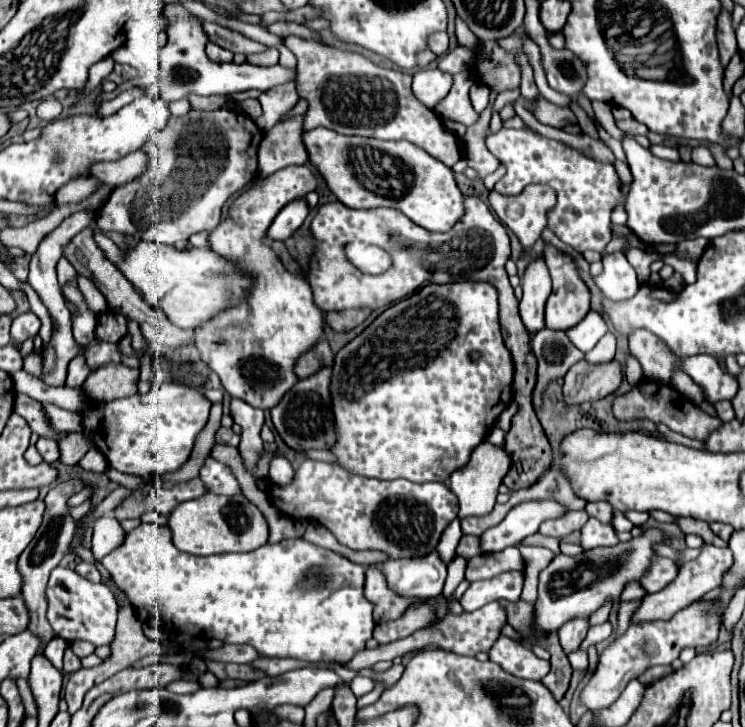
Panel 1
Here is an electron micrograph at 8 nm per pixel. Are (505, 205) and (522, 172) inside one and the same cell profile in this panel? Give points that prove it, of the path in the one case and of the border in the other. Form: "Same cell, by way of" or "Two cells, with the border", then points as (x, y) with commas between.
Two cells, with the border (494, 190), (500, 194), (511, 196), (521, 194), (522, 190), (527, 189), (529, 185), (550, 186), (555, 192), (555, 204), (547, 211), (547, 227)

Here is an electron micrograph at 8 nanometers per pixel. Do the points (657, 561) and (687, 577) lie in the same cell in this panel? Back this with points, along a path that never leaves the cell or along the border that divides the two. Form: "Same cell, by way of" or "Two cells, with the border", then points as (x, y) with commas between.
Two cells, with the border (647, 595), (662, 591), (667, 585), (670, 585), (670, 582), (672, 582), (672, 580), (674, 580), (674, 578), (678, 575), (679, 569)

